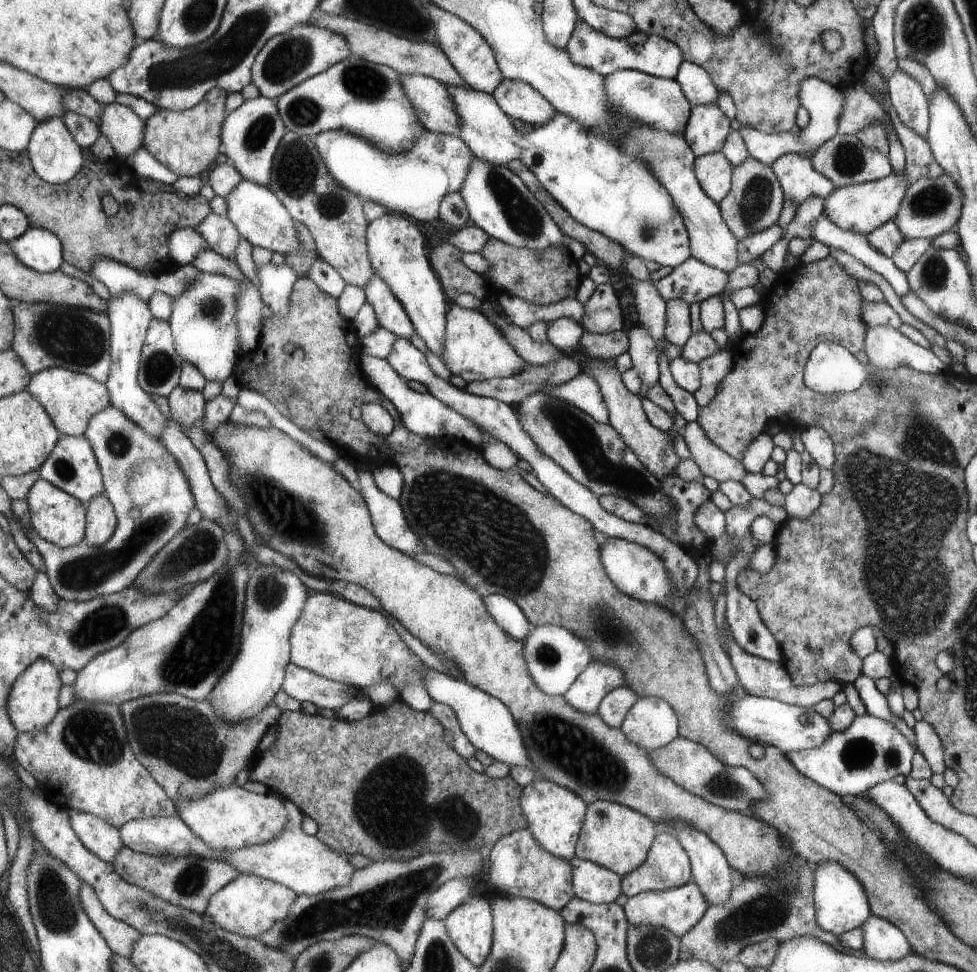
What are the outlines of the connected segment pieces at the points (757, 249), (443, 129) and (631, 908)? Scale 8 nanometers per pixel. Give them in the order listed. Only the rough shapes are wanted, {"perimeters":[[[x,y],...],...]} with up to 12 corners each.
{"perimeters":[[[775,224],[739,240],[739,264],[761,258],[782,236]],[[401,75],[420,123],[458,138],[463,120],[447,86]],[[698,884],[643,891],[623,908],[630,925],[684,936],[708,910]]]}

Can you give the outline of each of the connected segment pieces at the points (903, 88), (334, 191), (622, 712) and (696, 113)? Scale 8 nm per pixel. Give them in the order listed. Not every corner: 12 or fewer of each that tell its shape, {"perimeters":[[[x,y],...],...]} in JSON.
{"perimeters":[[[898,67],[887,93],[900,120],[928,140],[929,102]],[[286,131],[269,189],[318,256],[362,290],[375,272],[365,200],[313,137]],[[622,685],[603,698],[597,713],[618,729],[639,695]],[[694,105],[684,138],[696,156],[722,150],[731,121]]]}

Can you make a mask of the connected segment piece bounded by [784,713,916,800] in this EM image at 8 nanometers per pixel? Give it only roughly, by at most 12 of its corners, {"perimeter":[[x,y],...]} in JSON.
{"perimeter":[[856,716],[820,748],[790,750],[799,771],[843,800],[908,776],[915,743]]}

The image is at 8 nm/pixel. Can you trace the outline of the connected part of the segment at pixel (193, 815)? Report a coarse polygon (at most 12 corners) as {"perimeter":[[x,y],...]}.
{"perimeter":[[239,785],[174,800],[214,850],[264,846],[284,834],[275,794]]}

